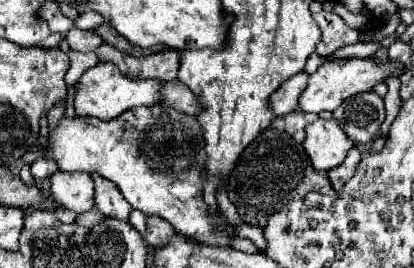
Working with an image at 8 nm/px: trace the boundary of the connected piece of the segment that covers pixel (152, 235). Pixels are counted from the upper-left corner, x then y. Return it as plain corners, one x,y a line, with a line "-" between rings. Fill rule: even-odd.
147,217
147,235
145,235
145,241
151,245
151,247
165,247
169,243
169,239
173,237
173,227
159,219
159,217

